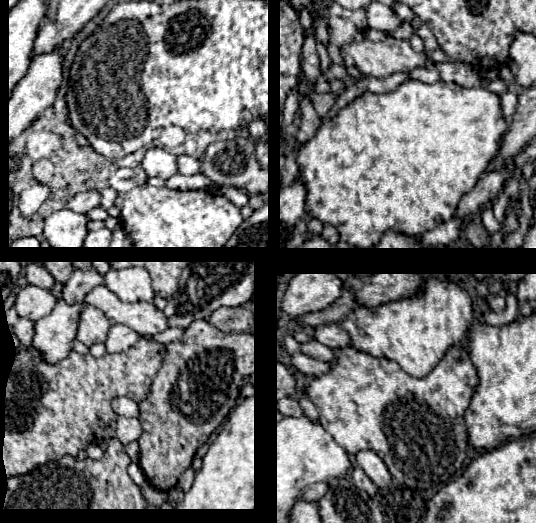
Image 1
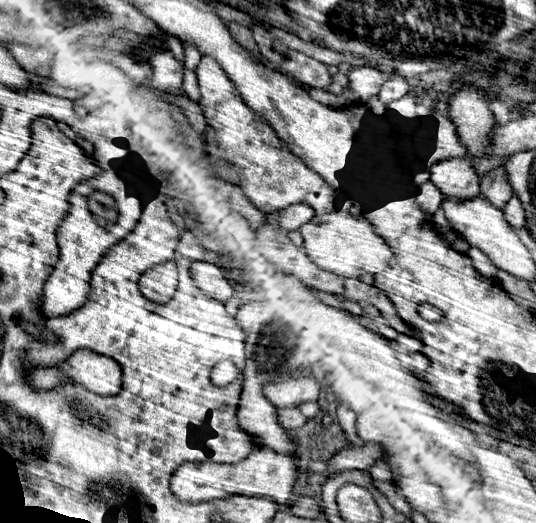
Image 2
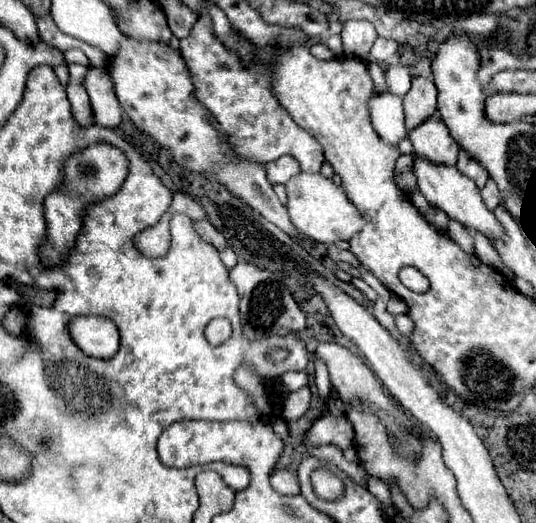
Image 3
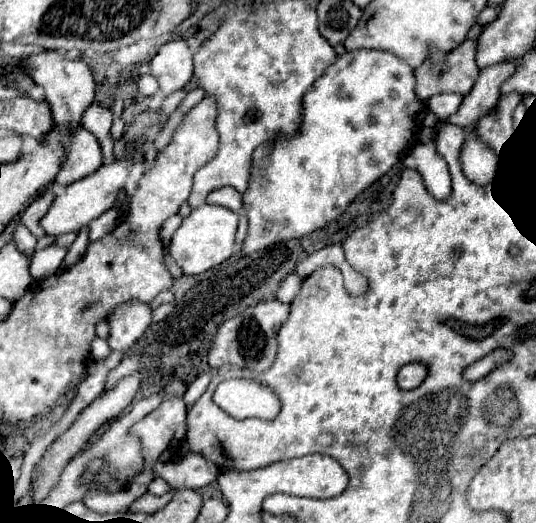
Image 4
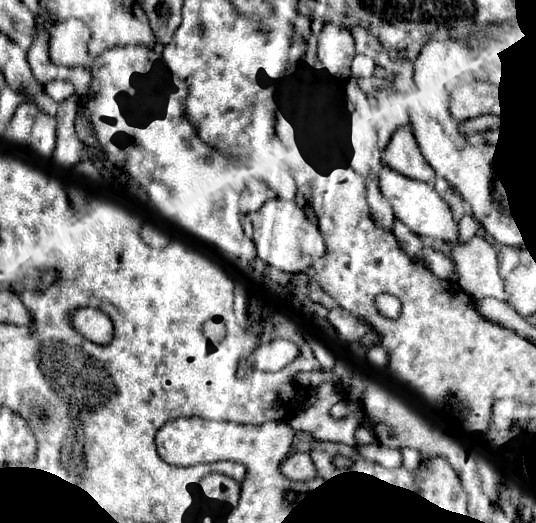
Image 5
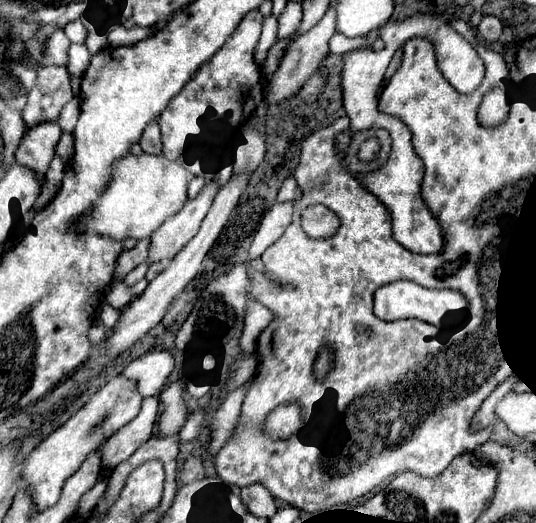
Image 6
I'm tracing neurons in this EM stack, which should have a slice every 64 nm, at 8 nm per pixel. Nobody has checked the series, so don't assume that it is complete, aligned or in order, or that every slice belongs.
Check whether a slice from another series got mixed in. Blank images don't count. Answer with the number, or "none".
1

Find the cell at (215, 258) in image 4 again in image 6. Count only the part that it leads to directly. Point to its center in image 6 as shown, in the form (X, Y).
(143, 190)

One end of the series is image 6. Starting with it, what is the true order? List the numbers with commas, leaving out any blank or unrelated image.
6, 2, 3, 5, 4

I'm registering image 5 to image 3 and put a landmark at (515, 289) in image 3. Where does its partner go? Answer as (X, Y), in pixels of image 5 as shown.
(482, 308)

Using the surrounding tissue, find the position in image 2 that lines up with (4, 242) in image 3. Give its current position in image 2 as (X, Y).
(19, 277)

